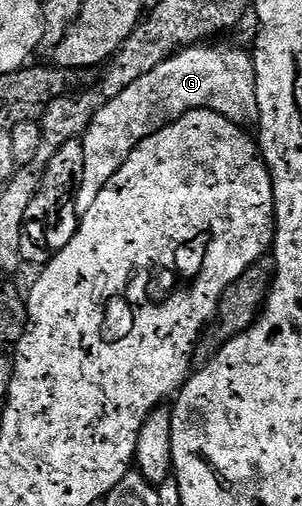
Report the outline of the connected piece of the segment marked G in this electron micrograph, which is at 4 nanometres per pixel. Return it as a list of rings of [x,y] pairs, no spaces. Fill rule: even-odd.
[[[188,47],[179,50],[178,53],[161,62],[149,75],[141,75],[137,83],[129,83],[121,95],[117,95],[89,123],[87,132],[83,134],[83,150],[85,151],[85,163],[83,174],[79,180],[79,190],[75,196],[75,209],[83,214],[93,207],[97,195],[113,179],[113,175],[127,162],[129,155],[140,143],[151,137],[157,131],[161,131],[166,125],[172,125],[177,119],[181,119],[189,111],[194,109],[208,109],[219,113],[225,119],[229,119],[236,126],[247,127],[247,124],[258,122],[259,108],[257,107],[257,91],[255,90],[255,62],[250,52],[242,53],[239,49],[203,49],[207,47]]]

